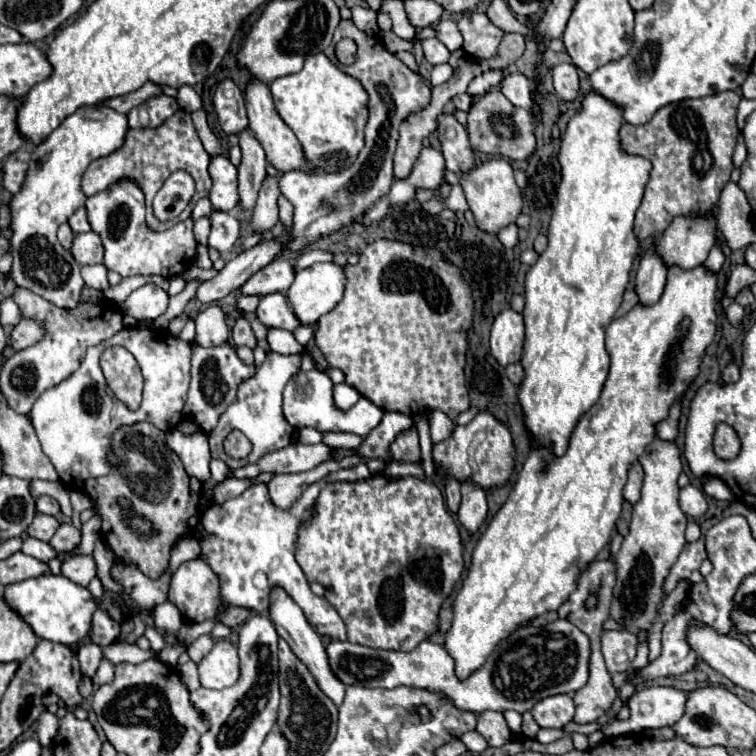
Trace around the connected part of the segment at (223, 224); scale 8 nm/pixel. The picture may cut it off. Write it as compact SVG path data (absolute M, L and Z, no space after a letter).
M213 210L209 246L219 250L221 256L227 256L237 240L239 240L239 222L237 222L237 218L233 218L227 212Z

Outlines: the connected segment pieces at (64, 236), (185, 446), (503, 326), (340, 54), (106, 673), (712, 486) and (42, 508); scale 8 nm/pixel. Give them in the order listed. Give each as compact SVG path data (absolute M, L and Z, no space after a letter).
M65 222L65 224L61 224L59 226L59 242L61 242L61 246L65 248L65 250L69 250L71 248L71 244L73 244L73 232L71 232L71 226Z
M178 429L165 434L167 446L181 459L185 471L201 482L210 479L211 453L208 435L200 430L192 435L183 435Z
M511 308L499 312L491 326L491 354L501 366L521 360L525 340L523 316Z
M341 40L335 48L337 48L337 58L339 58L343 64L351 64L351 62L353 62L355 44L353 44L351 40Z
M103 660L93 676L93 682L97 686L103 686L103 684L111 684L113 682L113 676L115 676L115 664L109 662L109 660Z
M711 478L711 480L703 486L703 490L705 490L705 494L709 494L709 496L715 498L715 500L733 500L733 492L731 492L729 486L727 486L723 480L719 480L719 478Z
M39 496L37 498L37 512L43 512L43 514L49 514L49 516L57 516L61 512L59 508L59 502L51 496Z

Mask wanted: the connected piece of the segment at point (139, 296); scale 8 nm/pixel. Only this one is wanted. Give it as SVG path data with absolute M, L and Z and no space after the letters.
M149 282L141 288L137 288L125 302L123 302L123 312L133 316L135 320L155 320L161 314L165 314L169 304L169 296L163 288L157 284Z

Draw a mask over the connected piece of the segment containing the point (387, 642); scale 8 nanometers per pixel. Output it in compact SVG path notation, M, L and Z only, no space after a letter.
M383 474L371 476L367 480L359 480L359 482L333 482L333 484L327 484L321 490L319 498L317 498L317 514L307 524L301 526L299 534L301 536L299 536L297 554L305 554L303 570L305 570L309 580L317 580L319 584L323 584L327 602L339 612L339 616L343 618L343 622L347 626L349 642L363 644L363 646L369 646L369 648L381 648L381 650L405 650L405 652L411 652L419 642L423 642L429 636L437 634L441 604L453 592L455 582L459 580L461 570L463 570L463 548L461 548L459 530L455 526L453 516L445 508L445 498L443 498L437 484L433 484L429 480L419 480L419 478L413 478L413 476L407 476L403 480L387 480Z

